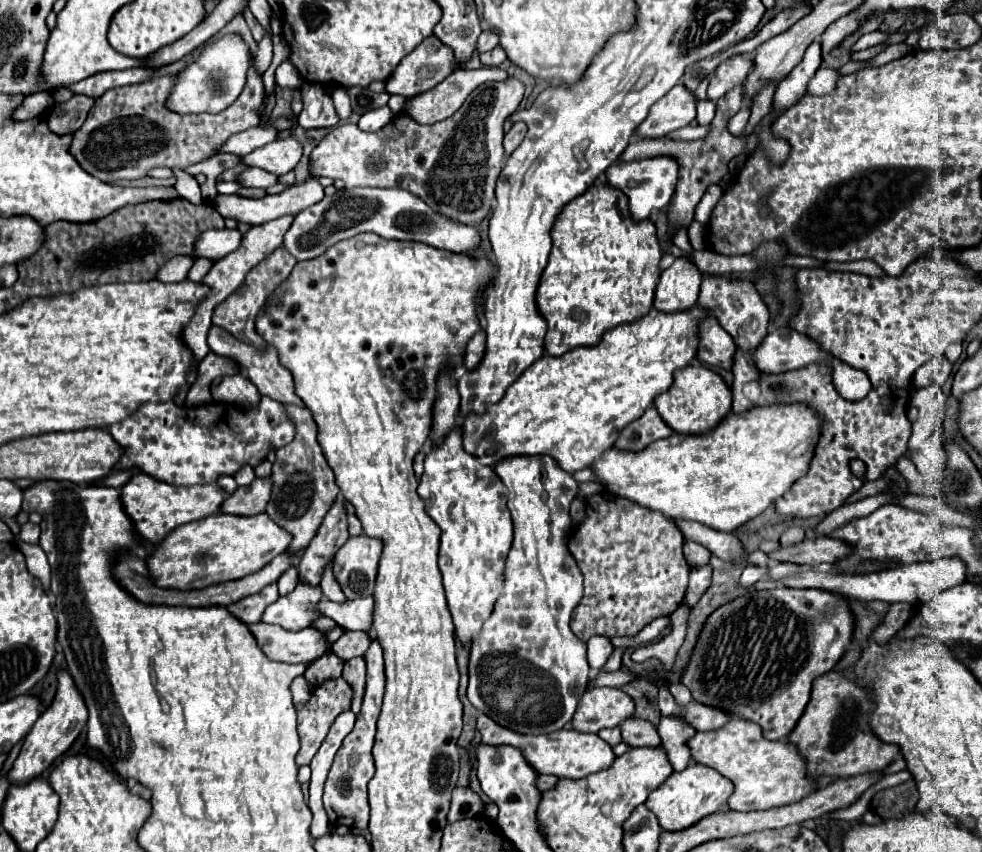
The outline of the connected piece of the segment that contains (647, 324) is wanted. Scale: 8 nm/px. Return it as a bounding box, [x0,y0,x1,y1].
[464,305,708,473]

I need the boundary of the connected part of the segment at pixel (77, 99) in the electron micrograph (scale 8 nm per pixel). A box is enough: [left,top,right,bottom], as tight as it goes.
[46,95,94,135]

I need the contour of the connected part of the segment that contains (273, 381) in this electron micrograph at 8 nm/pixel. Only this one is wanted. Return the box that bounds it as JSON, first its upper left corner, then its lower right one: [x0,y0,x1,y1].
[208,325,304,405]

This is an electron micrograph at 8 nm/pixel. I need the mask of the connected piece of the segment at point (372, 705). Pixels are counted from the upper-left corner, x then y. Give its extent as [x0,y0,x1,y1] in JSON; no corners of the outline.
[324,641,384,831]

